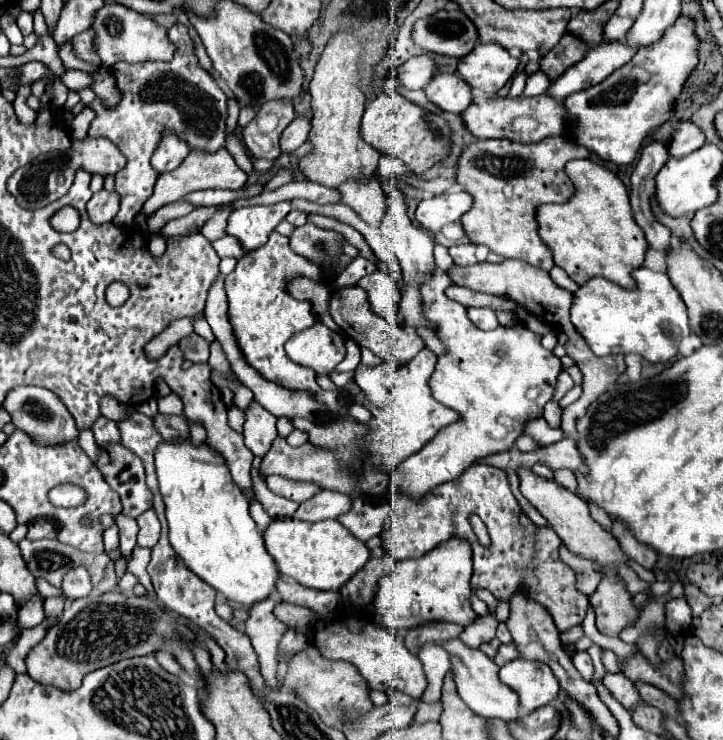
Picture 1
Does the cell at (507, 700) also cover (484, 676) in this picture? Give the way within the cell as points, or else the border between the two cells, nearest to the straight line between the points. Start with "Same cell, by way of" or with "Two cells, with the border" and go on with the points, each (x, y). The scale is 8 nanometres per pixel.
Same cell, by way of (492, 691)

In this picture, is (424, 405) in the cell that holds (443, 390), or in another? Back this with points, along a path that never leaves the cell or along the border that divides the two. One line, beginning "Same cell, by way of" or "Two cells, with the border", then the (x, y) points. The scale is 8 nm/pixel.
Two cells, with the border (452, 409), (439, 403), (439, 400), (436, 400), (431, 393), (428, 382), (430, 382), (432, 375)

